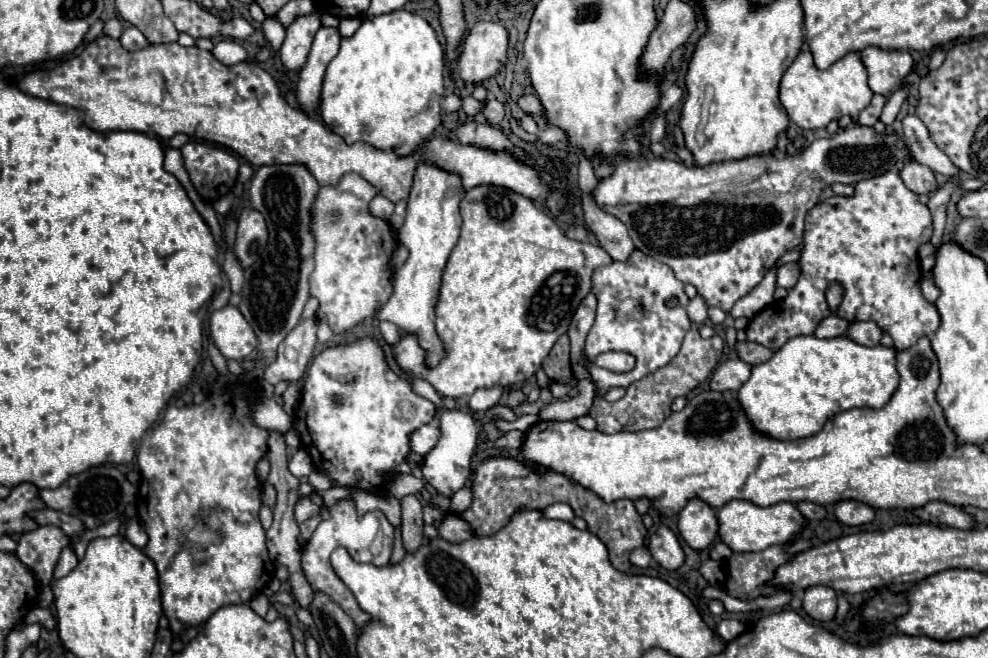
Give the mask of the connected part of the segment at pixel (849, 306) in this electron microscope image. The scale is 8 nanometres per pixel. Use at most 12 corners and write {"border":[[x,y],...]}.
{"border":[[897,170],[805,218],[799,282],[749,322],[779,350],[835,314],[897,350],[941,318],[921,296],[929,208]]}

